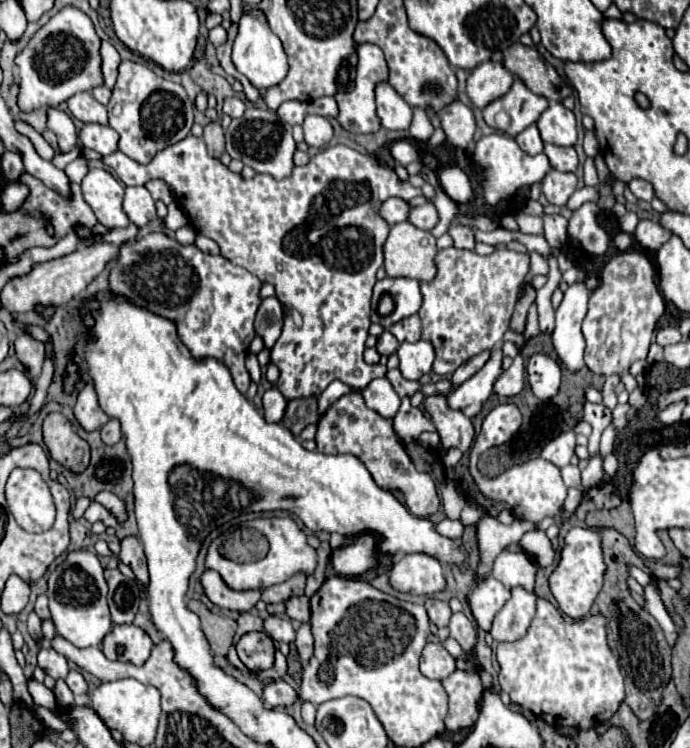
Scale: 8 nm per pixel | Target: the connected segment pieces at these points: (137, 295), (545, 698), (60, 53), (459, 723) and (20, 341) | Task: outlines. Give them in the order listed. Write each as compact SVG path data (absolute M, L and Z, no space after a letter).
M150 232L144 238L134 242L124 242L120 246L120 256L116 266L110 270L110 292L118 292L118 296L126 296L126 300L134 300L140 308L146 308L162 318L168 318L176 324L180 342L190 350L194 358L216 358L220 360L232 374L236 388L246 394L250 386L250 374L246 372L244 360L250 348L250 342L256 336L254 318L262 304L260 288L262 280L258 276L246 272L246 268L232 264L224 256L208 256L198 250L194 244L180 244L176 238L166 232Z
M538 598L536 616L526 636L516 642L498 644L496 658L500 662L498 682L502 686L502 692L506 692L512 702L522 706L524 710L530 710L536 718L542 718L550 726L574 726L582 730L594 728L600 722L610 720L624 700L624 680L618 660L606 642L604 616L570 620L566 616L560 616L560 612L556 612L556 606Z
M66 6L56 16L44 24L28 46L16 56L18 64L18 82L20 94L18 104L22 110L50 108L66 102L70 96L82 90L92 90L102 84L100 74L100 56L98 56L100 38L96 36L92 20L78 8Z
M454 670L448 678L442 680L442 686L448 694L446 730L458 732L462 728L474 728L484 694L480 678L474 672Z
M20 332L14 346L16 346L16 356L28 370L30 378L38 378L44 364L44 344L30 338L26 332Z

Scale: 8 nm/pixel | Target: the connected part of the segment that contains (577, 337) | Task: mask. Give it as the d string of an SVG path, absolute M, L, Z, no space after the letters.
M574 282L564 292L564 300L556 310L556 328L552 334L554 348L568 370L584 368L584 336L580 324L588 310L588 290L584 282Z

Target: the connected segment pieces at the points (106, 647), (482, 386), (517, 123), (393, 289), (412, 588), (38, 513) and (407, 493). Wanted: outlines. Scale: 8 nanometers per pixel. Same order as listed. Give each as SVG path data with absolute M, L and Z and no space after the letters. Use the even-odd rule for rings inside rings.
M122 624L122 626L114 626L106 634L102 642L102 652L110 660L142 666L148 660L152 646L154 644L150 636L142 628L134 624Z
M492 350L490 360L484 364L480 372L476 372L472 378L468 378L464 384L460 384L452 396L448 396L448 404L454 410L464 412L464 416L476 416L482 408L482 404L488 400L494 380L502 374L502 350Z
M514 78L510 92L482 108L482 116L490 128L508 136L516 136L534 124L546 108L548 100L544 96L530 92L522 80Z
M382 278L376 282L374 294L372 294L372 322L378 322L384 328L390 328L392 324L416 314L420 304L422 304L422 296L420 296L420 282L418 280ZM384 294L392 296L392 300L394 300L394 310L388 316L378 314L378 302Z
M404 554L390 570L390 586L408 594L436 594L444 590L442 566L426 554Z
M16 468L6 484L6 500L24 530L44 532L54 524L56 508L46 482L36 470Z
M350 392L350 394L342 396L320 416L316 444L318 444L318 452L322 452L322 454L348 452L348 454L354 454L356 458L360 458L380 488L400 490L404 494L406 506L414 516L426 518L438 510L440 504L438 504L434 480L428 474L420 474L414 468L402 440L398 438L398 434L392 426L392 418L386 420L386 418L378 416L378 412L370 410L364 404L360 392Z

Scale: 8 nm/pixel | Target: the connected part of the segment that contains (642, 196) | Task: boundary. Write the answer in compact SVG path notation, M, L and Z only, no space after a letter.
M636 178L636 180L632 180L632 182L628 184L628 188L632 190L632 194L634 194L638 200L646 200L646 202L650 202L650 200L654 198L654 188L652 188L652 184L646 182L646 180Z

